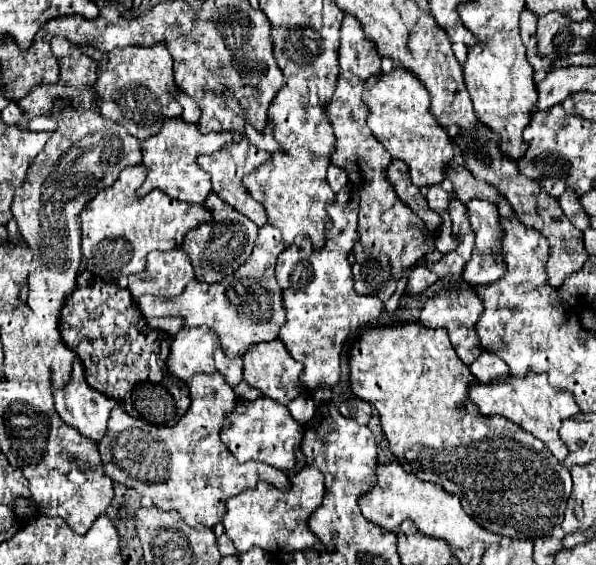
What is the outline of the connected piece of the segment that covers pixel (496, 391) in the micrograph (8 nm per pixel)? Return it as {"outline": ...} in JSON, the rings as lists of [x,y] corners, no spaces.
{"outline":[[[528,372],[524,378],[508,376],[508,378],[494,380],[490,384],[482,384],[482,382],[474,380],[468,388],[468,394],[470,394],[470,400],[474,400],[474,404],[480,408],[482,414],[486,414],[486,416],[492,416],[492,414],[506,416],[508,420],[512,420],[514,424],[518,424],[526,432],[540,438],[560,462],[566,458],[568,448],[560,440],[558,430],[560,430],[560,424],[562,424],[564,418],[568,418],[568,416],[572,416],[580,410],[578,410],[570,392],[560,392],[554,386],[548,384],[546,374]]]}

